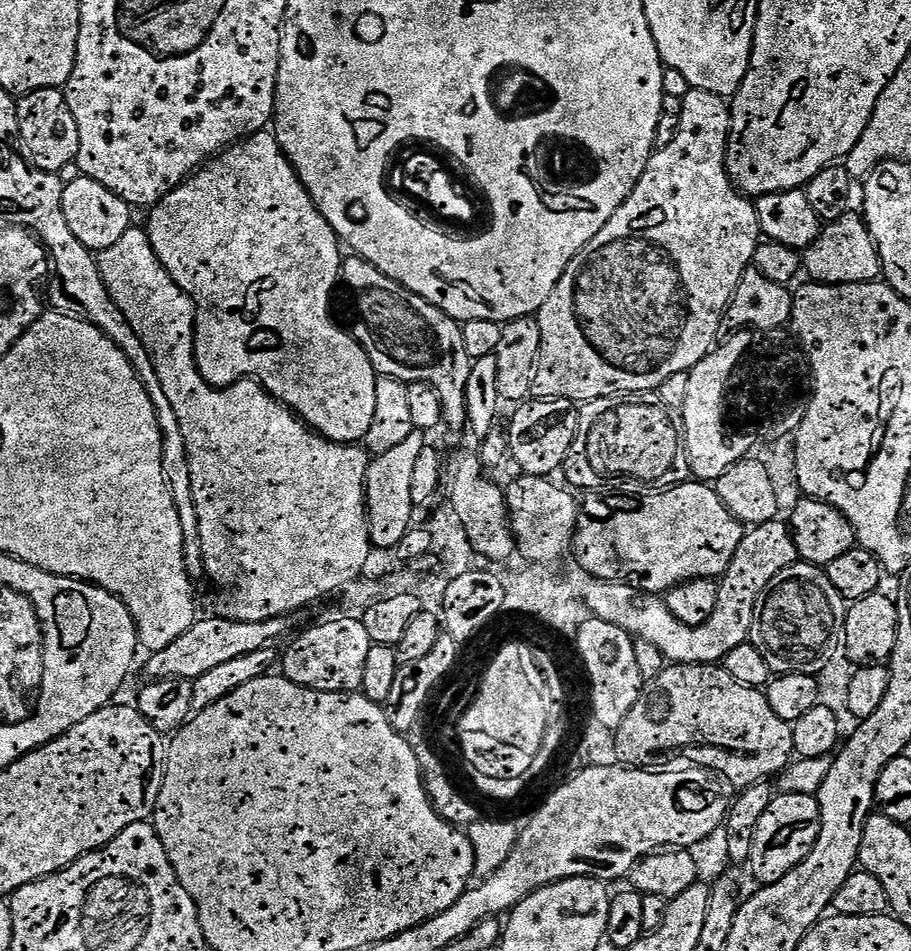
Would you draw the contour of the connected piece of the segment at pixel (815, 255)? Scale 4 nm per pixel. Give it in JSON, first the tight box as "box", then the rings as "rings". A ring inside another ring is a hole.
{"box":[802,214,882,284],"rings":[[[849,214],[825,223],[820,229],[820,237],[803,253],[802,268],[807,279],[818,284],[871,284],[879,281],[882,276],[880,255],[870,230],[864,224],[863,215]]]}

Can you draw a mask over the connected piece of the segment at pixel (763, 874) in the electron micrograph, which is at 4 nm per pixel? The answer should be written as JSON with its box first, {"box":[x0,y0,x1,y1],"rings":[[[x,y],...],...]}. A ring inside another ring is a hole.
{"box":[750,793,820,885],"rings":[[[800,793],[776,794],[757,824],[753,834],[753,848],[750,869],[760,879],[761,885],[778,882],[794,866],[801,864],[810,854],[814,842],[818,842],[820,833],[820,801],[815,795]]]}

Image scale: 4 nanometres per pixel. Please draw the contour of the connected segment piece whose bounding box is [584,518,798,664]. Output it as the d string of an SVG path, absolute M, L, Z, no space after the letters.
M777 518L765 524L755 525L743 538L730 562L727 572L719 581L718 606L714 614L705 624L698 628L689 629L670 614L667 603L654 594L634 594L633 589L615 582L603 582L595 578L589 579L588 585L584 588L584 604L589 608L591 615L602 622L610 622L622 630L626 630L629 636L639 638L646 642L654 642L658 650L662 650L665 661L677 664L715 664L723 661L734 646L745 643L748 640L748 631L752 625L752 615L756 599L760 596L760 589L764 588L772 581L774 573L781 572L783 568L797 563L796 543L792 540L792 534L787 523L783 524L783 519Z

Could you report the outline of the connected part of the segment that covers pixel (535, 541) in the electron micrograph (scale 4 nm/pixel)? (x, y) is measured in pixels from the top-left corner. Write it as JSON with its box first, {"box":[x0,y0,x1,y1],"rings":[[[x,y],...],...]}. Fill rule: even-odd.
{"box":[506,475,578,565],"rings":[[[520,475],[513,479],[506,488],[506,499],[508,501],[508,514],[510,517],[510,527],[512,538],[516,542],[516,552],[524,555],[526,561],[533,565],[551,565],[551,560],[560,559],[564,550],[573,543],[576,531],[576,517],[578,515],[578,500],[571,496],[573,493],[567,487],[559,488],[546,476],[526,476]]]}

